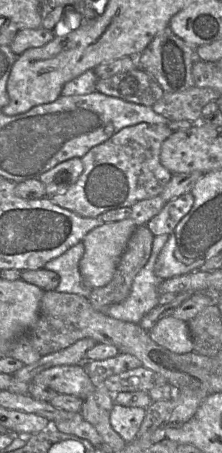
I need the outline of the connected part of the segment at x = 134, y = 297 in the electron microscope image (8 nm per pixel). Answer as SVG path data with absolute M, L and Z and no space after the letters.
M168 235L154 236L150 258L135 276L128 298L109 306L105 311L106 315L138 324L149 311L159 305L158 287L164 280L156 276L154 266L167 240Z

